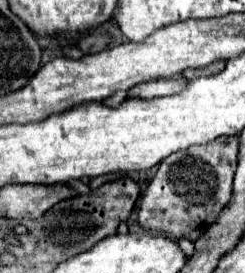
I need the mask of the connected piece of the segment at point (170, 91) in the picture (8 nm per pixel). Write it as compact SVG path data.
M179 77L179 79L155 79L143 85L135 85L133 89L129 89L129 95L139 95L145 99L155 99L155 97L163 97L163 95L175 95L179 91L183 91L187 87L187 79Z

